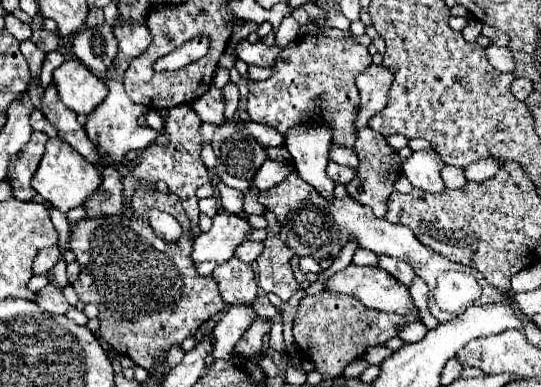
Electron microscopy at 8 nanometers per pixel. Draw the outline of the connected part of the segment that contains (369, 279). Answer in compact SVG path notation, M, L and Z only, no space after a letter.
M349 264L347 268L339 270L337 274L333 274L327 284L325 290L333 290L333 292L343 292L343 294L353 294L361 300L363 306L373 308L373 310L381 310L381 312L395 312L395 314L415 314L421 320L421 312L415 306L409 288L401 286L401 282L397 282L397 278L393 278L387 270L381 270L379 266L355 266Z

